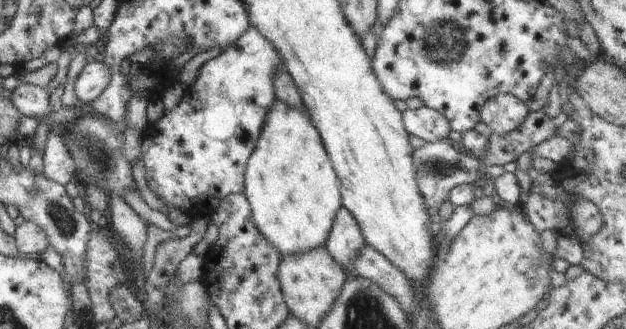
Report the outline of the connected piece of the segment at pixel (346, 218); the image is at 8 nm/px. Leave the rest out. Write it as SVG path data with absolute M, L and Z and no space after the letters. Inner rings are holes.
M339 207L324 247L342 266L349 279L355 277L350 272L350 264L363 245L364 238L355 217L345 207Z

